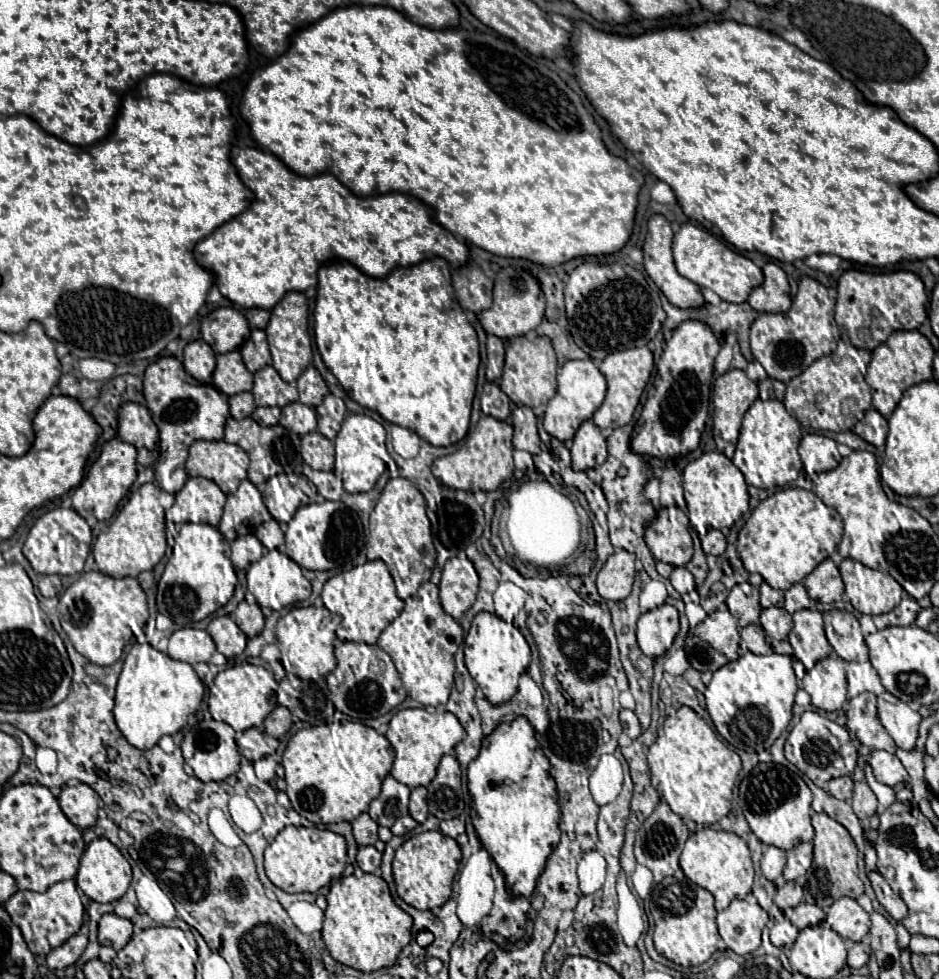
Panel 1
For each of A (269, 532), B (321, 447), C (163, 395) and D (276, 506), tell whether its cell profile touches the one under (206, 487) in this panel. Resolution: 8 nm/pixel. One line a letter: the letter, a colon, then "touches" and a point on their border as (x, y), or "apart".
A: apart
B: apart
C: touches (182, 486)
D: apart

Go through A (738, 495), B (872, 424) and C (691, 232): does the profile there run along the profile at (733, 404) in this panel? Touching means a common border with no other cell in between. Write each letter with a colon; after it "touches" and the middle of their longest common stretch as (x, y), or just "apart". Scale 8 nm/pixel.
A: touches (724, 454)
B: apart
C: apart

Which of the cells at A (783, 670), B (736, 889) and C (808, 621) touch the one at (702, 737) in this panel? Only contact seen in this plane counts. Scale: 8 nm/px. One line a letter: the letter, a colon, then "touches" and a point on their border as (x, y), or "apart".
A: touches (720, 736)
B: touches (706, 826)
C: apart

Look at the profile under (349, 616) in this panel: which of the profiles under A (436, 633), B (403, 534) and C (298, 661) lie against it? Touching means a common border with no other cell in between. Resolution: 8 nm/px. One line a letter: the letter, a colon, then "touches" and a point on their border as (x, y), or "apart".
A: touches (390, 622)
B: touches (390, 575)
C: touches (338, 615)

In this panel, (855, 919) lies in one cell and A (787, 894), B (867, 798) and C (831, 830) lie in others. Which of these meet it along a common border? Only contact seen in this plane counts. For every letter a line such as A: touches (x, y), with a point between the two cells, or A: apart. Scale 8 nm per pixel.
A: apart
B: apart
C: touches (840, 897)

